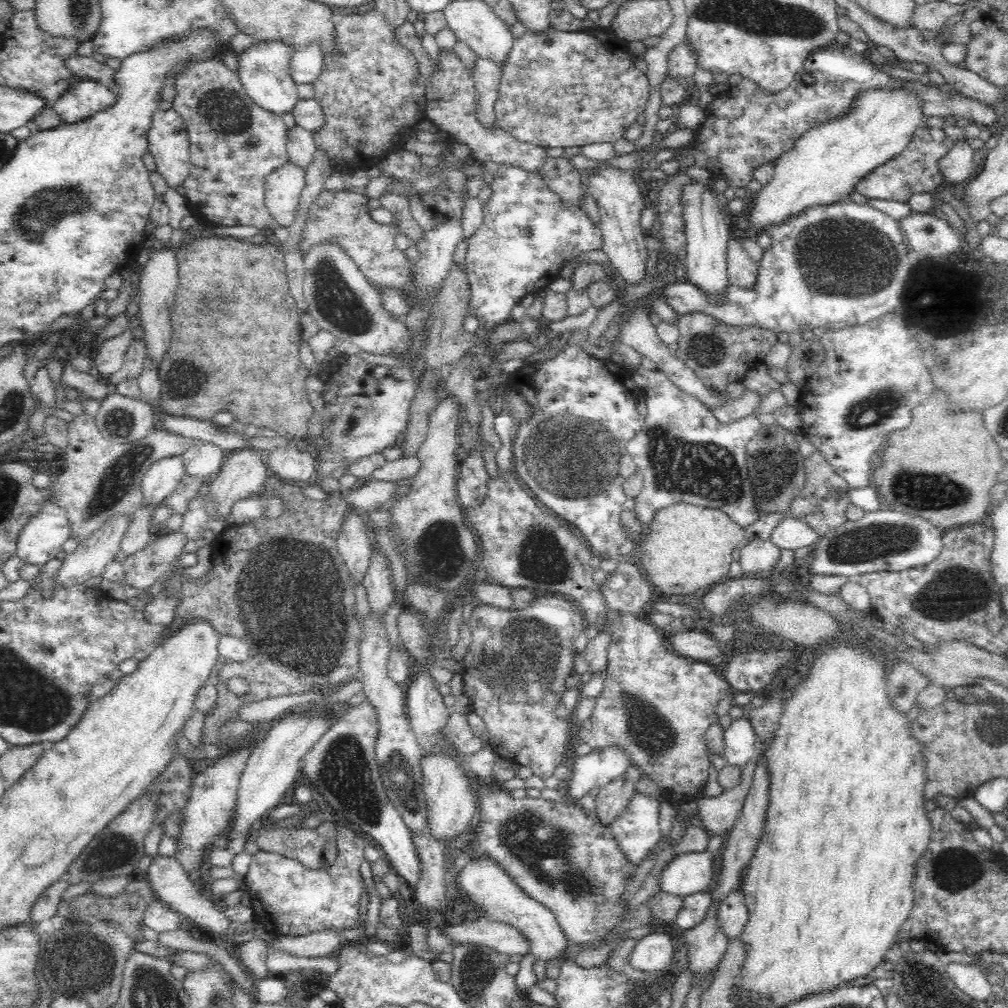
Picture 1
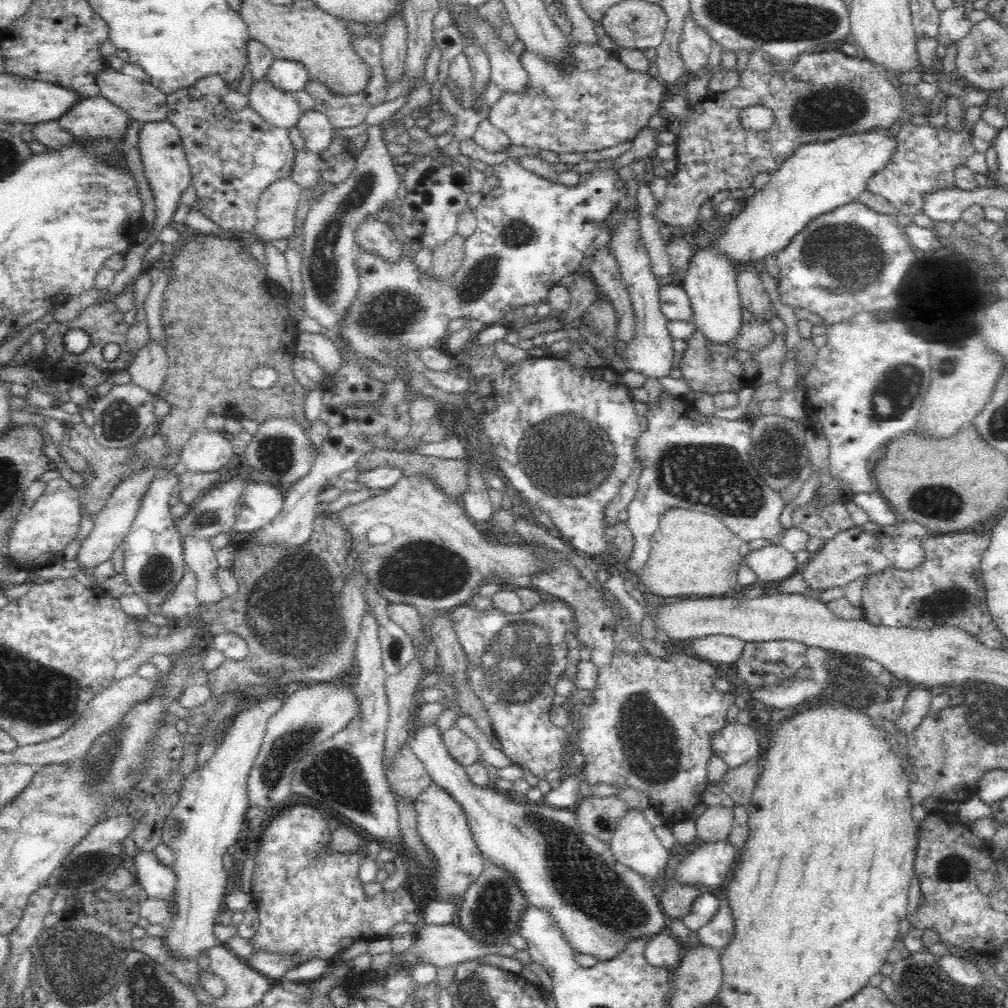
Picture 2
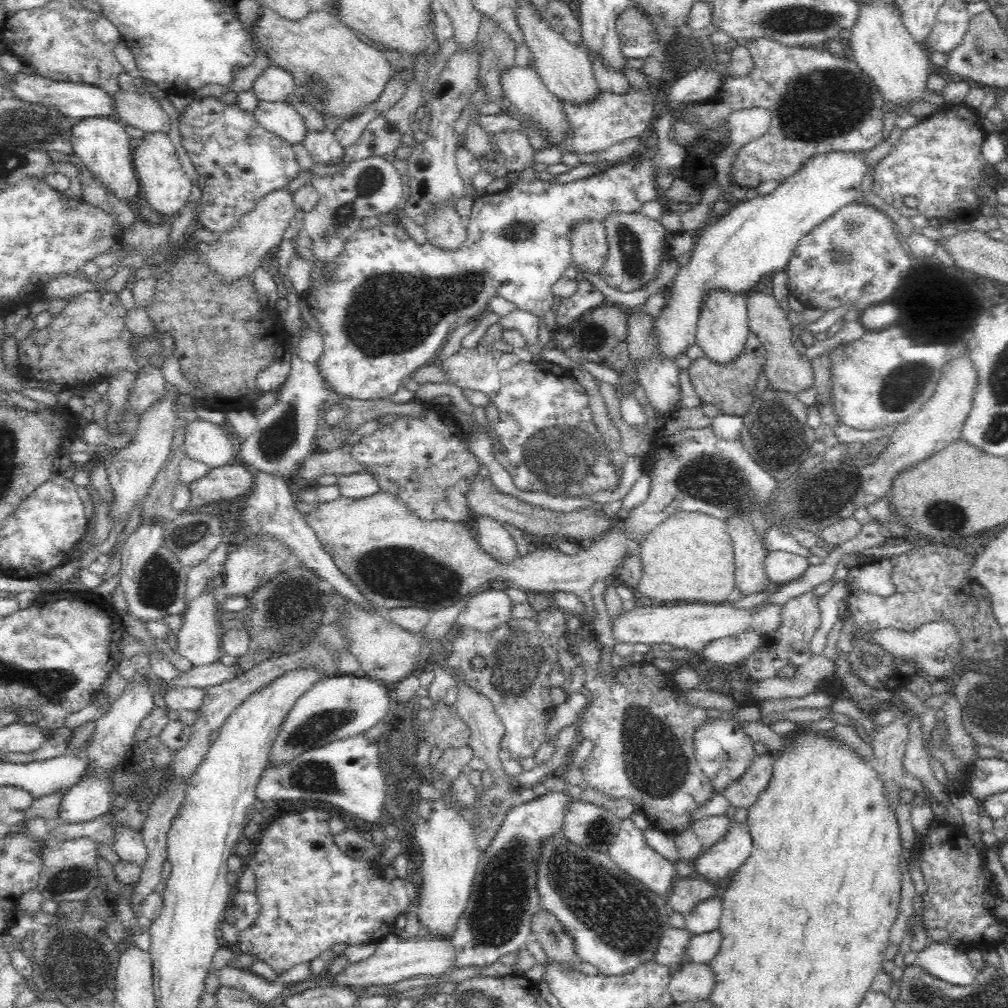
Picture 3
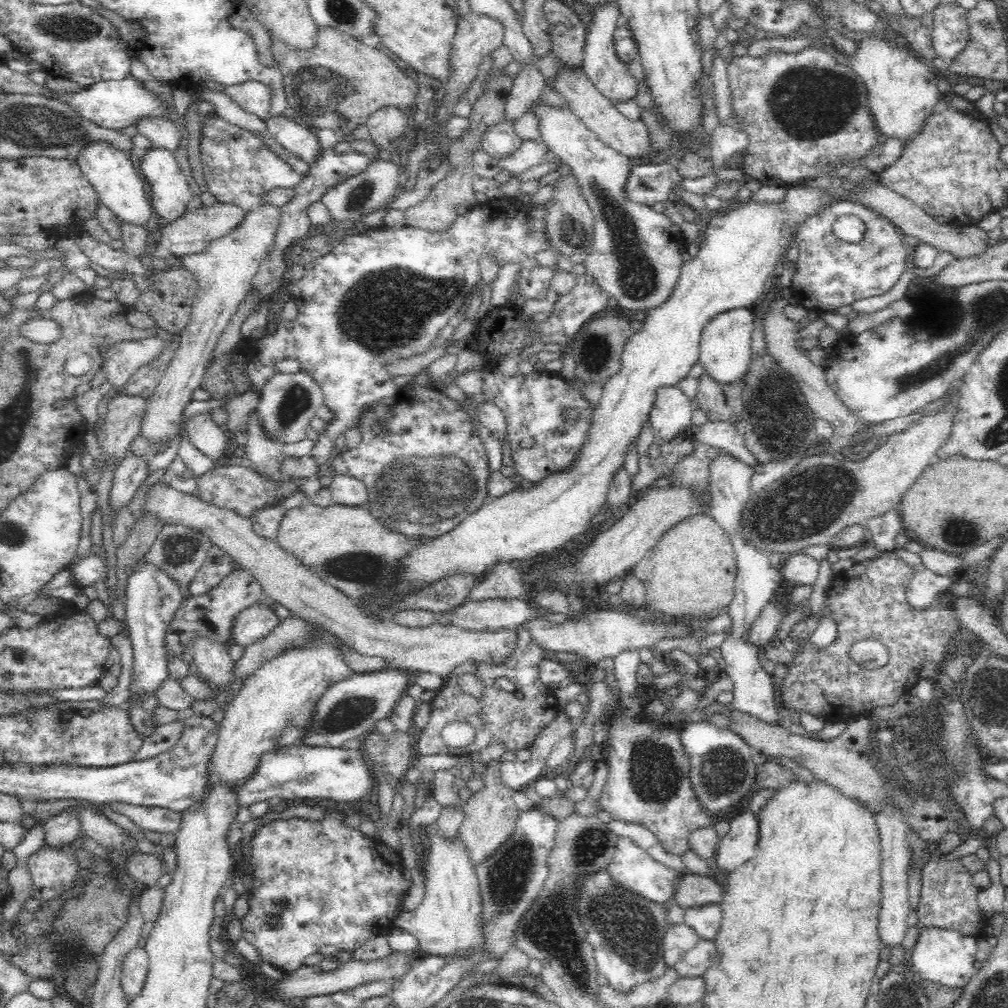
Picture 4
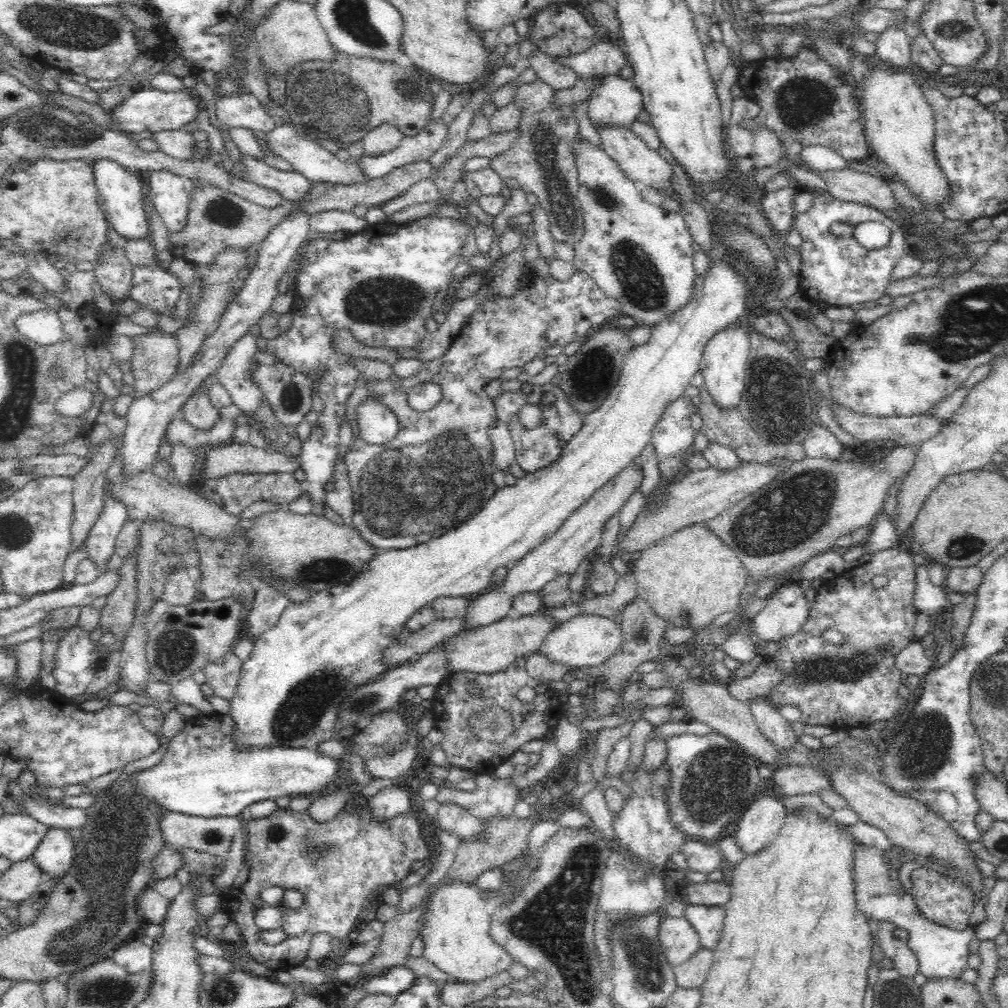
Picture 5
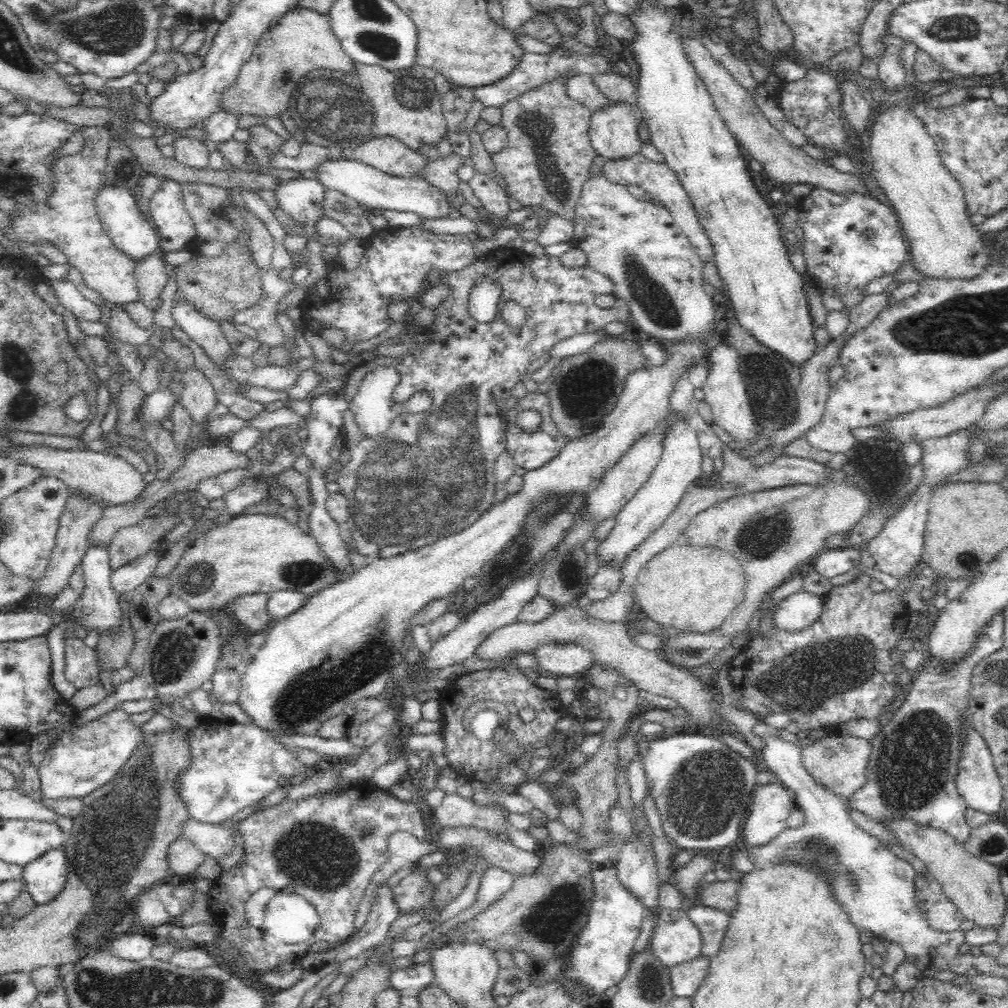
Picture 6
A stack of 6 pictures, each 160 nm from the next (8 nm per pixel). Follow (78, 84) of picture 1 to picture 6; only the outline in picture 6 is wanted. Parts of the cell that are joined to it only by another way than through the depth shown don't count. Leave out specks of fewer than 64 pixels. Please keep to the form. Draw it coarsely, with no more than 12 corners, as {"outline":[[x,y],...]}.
{"outline":[[127,190],[96,196],[102,230],[135,265],[159,238]]}

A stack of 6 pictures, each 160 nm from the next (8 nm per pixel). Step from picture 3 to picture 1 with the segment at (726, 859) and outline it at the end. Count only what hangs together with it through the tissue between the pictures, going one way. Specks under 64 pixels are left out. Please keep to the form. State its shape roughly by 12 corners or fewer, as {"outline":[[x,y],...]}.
{"outline":[[686,852],[659,879],[660,891],[682,898],[707,891],[717,854]]}

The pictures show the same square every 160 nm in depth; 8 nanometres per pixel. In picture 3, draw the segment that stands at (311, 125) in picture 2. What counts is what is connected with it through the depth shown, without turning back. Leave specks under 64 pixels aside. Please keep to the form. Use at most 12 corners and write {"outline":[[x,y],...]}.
{"outline":[[306,128],[302,146],[313,162],[338,162],[344,147],[327,128]]}

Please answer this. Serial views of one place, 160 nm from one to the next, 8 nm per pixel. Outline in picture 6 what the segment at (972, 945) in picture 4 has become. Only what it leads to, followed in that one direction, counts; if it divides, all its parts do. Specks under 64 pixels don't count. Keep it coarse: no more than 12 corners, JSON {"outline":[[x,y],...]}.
{"outline":[[759,720],[759,756],[804,812],[748,861],[826,879],[854,927],[930,972],[964,931],[926,925],[912,864],[860,829],[801,748]]}

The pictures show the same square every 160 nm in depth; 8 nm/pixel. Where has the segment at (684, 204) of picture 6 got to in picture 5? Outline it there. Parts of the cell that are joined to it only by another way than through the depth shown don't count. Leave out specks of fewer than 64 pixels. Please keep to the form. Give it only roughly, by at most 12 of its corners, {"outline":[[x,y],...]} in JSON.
{"outline":[[598,126],[626,178],[673,190],[672,167],[630,128]]}

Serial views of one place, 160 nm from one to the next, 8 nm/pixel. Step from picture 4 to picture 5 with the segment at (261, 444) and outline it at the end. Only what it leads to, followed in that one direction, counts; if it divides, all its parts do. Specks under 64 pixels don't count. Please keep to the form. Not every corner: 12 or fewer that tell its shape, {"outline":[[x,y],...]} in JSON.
{"outline":[[258,335],[237,340],[215,376],[243,415],[256,417],[265,397],[251,380]]}

